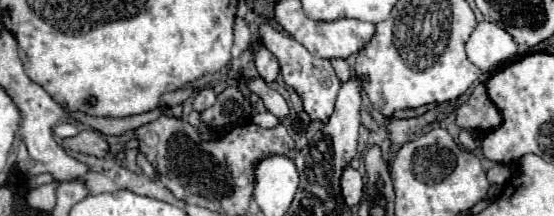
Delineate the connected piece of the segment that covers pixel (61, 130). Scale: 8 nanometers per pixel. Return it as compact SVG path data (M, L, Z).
M60 122L60 124L54 128L54 134L56 134L58 138L70 138L70 136L76 136L78 130L76 130L76 126L74 126L72 122Z

